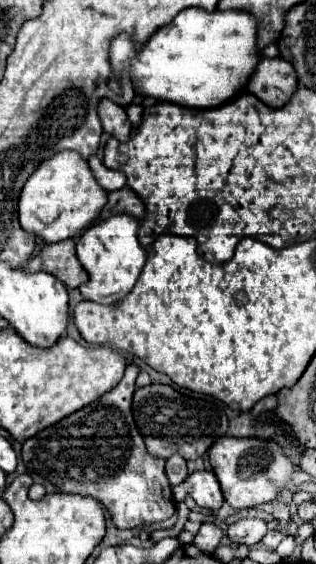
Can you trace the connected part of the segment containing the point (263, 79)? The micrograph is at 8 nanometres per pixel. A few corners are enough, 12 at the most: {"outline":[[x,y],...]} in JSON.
{"outline":[[262,57],[248,91],[272,109],[300,83],[292,63]]}

